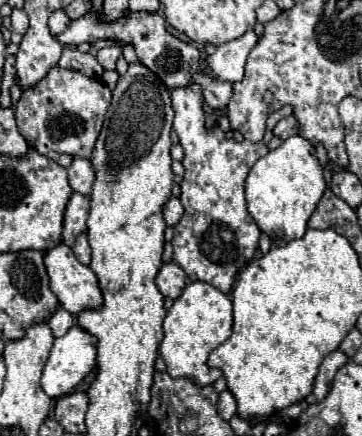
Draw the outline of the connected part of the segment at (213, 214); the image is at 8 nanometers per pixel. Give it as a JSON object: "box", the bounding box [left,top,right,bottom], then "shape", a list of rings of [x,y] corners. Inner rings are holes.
{"box":[172,84,268,294],"shape":[[[188,84],[184,88],[172,90],[172,106],[176,112],[174,118],[174,130],[180,138],[180,144],[184,148],[184,182],[180,184],[182,196],[180,202],[184,206],[184,216],[182,220],[174,226],[174,262],[186,272],[190,282],[202,280],[218,288],[220,292],[228,294],[238,272],[252,260],[252,254],[258,250],[258,238],[260,238],[260,228],[254,224],[252,216],[246,210],[246,198],[244,198],[244,182],[254,166],[254,162],[268,154],[268,146],[263,142],[236,142],[228,140],[226,134],[218,126],[210,129],[204,128],[203,106],[204,98],[202,95],[202,86],[200,84]]]}

